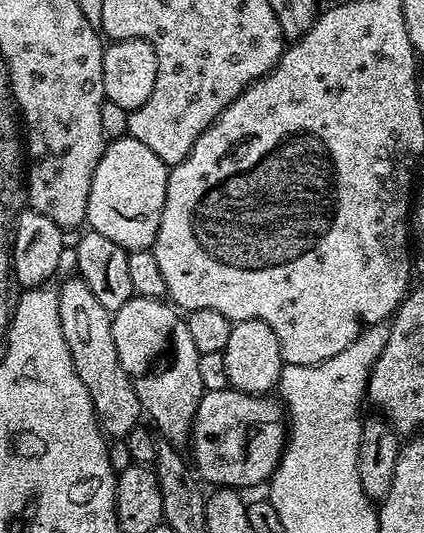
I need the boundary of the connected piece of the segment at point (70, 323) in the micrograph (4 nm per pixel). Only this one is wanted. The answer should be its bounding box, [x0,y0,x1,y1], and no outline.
[57,274,143,438]

